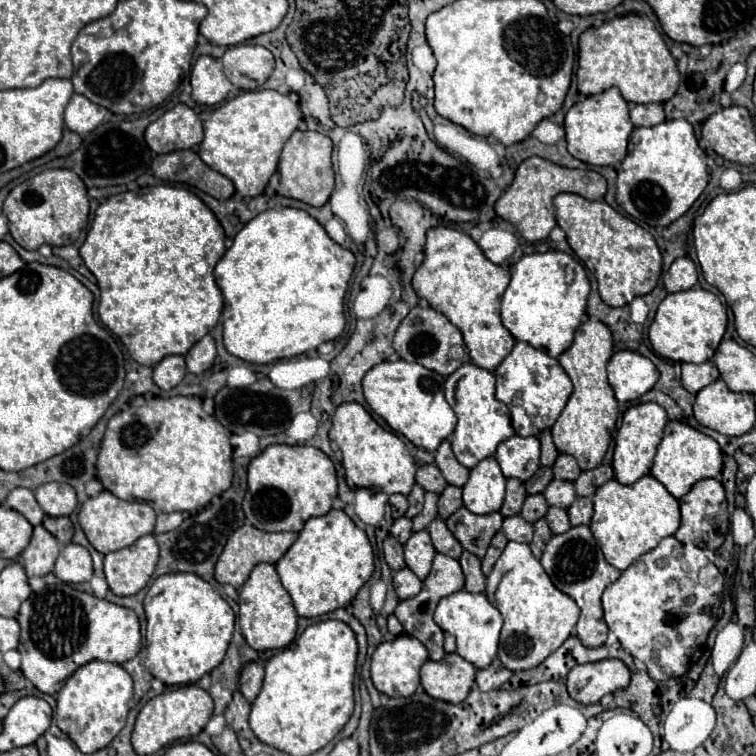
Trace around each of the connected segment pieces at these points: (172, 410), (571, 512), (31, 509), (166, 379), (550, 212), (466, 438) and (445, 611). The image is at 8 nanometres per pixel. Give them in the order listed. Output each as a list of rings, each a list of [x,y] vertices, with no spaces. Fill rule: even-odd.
[[[172,396],[171,398],[150,398],[146,400],[142,406],[128,406],[126,410],[114,414],[108,422],[108,428],[106,428],[106,434],[104,434],[104,440],[100,444],[100,454],[98,454],[98,462],[96,462],[96,472],[98,472],[98,480],[102,482],[102,486],[112,492],[114,496],[118,496],[120,500],[126,500],[126,502],[148,502],[156,512],[197,512],[206,507],[206,504],[222,494],[224,490],[230,488],[232,484],[232,476],[234,476],[234,470],[232,470],[232,446],[230,446],[230,430],[226,430],[214,416],[206,414],[204,408],[202,408],[203,399],[196,396]]]
[[[576,498],[574,504],[568,508],[568,516],[570,516],[570,524],[572,524],[572,526],[590,524],[592,514],[594,514],[592,498]]]
[[[14,488],[8,498],[6,498],[6,506],[20,512],[32,526],[42,524],[44,518],[44,510],[40,508],[40,504],[34,498],[34,492],[28,488]]]
[[[166,356],[154,366],[154,382],[162,390],[170,390],[176,384],[180,384],[184,374],[186,374],[184,356]]]
[[[532,156],[518,166],[512,186],[496,200],[494,210],[500,218],[514,224],[514,228],[528,242],[538,242],[548,238],[550,230],[557,225],[552,200],[560,192],[574,192],[584,196],[586,200],[602,200],[606,194],[606,180],[594,170],[572,170],[572,168],[558,166],[554,162],[548,162],[544,158]]]
[[[466,362],[444,384],[446,400],[458,416],[458,424],[452,436],[452,450],[456,460],[466,468],[474,468],[480,460],[494,456],[498,444],[514,434],[508,406],[494,396],[494,382],[494,372]]]
[[[458,590],[450,596],[444,596],[438,602],[434,622],[448,634],[456,638],[456,652],[474,664],[476,668],[488,668],[488,664],[494,660],[496,650],[498,650],[498,638],[500,638],[500,628],[502,628],[502,616],[496,606],[490,604],[486,594],[472,594],[468,590]]]

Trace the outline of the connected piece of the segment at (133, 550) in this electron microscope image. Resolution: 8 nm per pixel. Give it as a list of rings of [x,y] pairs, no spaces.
[[[152,534],[142,536],[136,544],[104,556],[104,572],[110,590],[116,596],[140,592],[158,564],[158,544]]]

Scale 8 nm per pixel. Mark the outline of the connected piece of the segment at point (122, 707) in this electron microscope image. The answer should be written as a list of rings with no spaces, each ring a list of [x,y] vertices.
[[[92,660],[80,666],[58,692],[56,724],[64,734],[72,738],[80,752],[92,754],[108,746],[116,738],[116,734],[124,728],[126,716],[130,712],[132,694],[134,694],[132,676],[120,664]]]

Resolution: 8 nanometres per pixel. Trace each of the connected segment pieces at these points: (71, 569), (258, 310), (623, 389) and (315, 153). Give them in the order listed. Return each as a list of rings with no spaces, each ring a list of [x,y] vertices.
[[[66,544],[56,560],[54,566],[54,574],[62,580],[62,582],[88,582],[92,578],[92,558],[90,552],[80,546],[80,544]]]
[[[298,208],[260,212],[236,234],[232,246],[214,268],[216,284],[224,296],[222,324],[226,350],[252,364],[270,364],[306,354],[322,342],[338,338],[346,326],[344,294],[354,266],[354,254],[330,240],[324,226],[308,212]]]
[[[622,350],[610,358],[607,378],[618,402],[632,402],[654,388],[660,372],[646,356]]]
[[[296,130],[282,150],[278,170],[270,178],[270,186],[286,198],[296,198],[310,206],[324,206],[334,190],[334,172],[330,156],[332,156],[332,140],[328,136],[310,130],[306,132]]]

